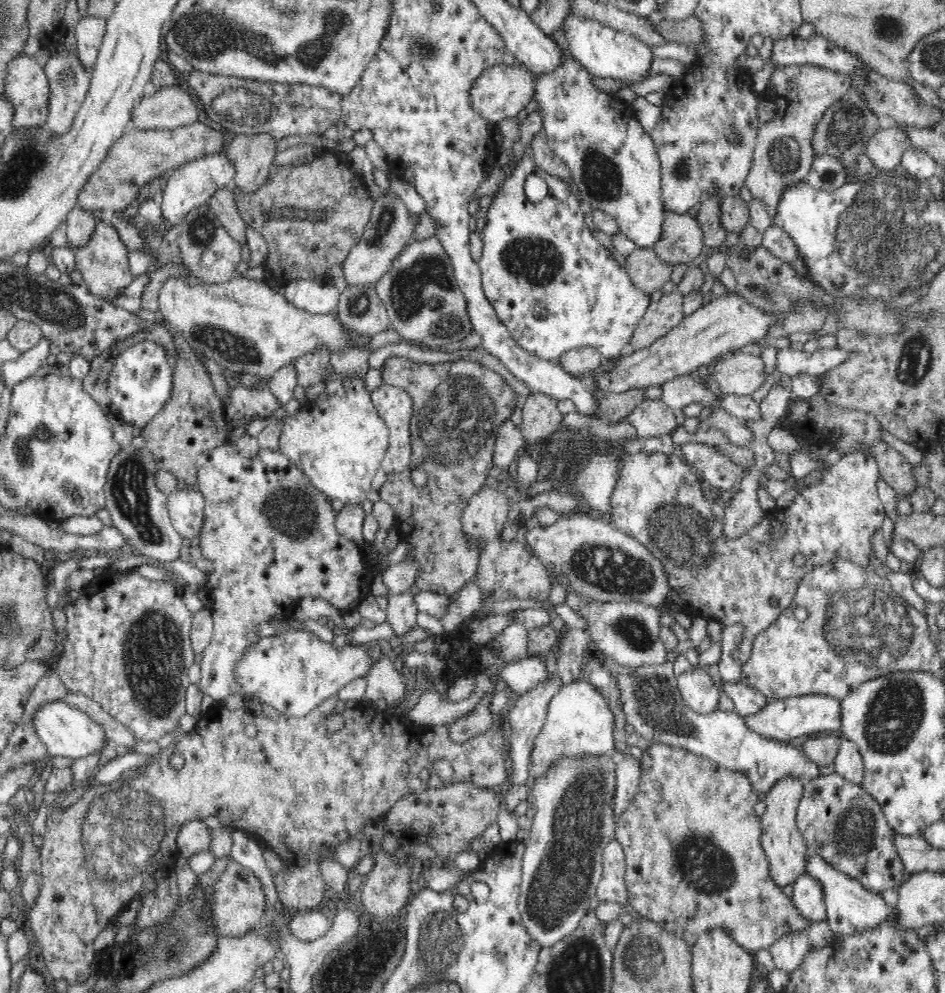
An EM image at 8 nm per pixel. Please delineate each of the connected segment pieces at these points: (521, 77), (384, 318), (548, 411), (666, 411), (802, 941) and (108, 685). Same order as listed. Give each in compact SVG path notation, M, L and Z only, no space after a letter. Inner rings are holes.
M504 63L488 67L472 81L469 96L467 98L472 110L482 118L496 123L505 118L516 117L522 109L530 109L531 93L534 92L534 79L530 70L524 65L515 63L507 66Z
M373 284L347 286L339 293L335 313L343 326L362 335L372 337L390 327L389 314Z
M542 392L531 393L522 406L521 430L525 446L548 443L544 440L554 434L562 422L563 415L552 396Z
M645 399L627 417L627 422L634 425L638 437L649 440L675 431L678 424L674 413L662 400Z
M806 929L788 933L770 946L769 952L775 962L775 968L790 972L803 961L806 950L810 948L807 934Z
M108 565L106 568L108 569L108 574L103 570L102 574L95 575L95 578L98 578L98 580L95 578L92 579L85 588L80 590L80 596L74 604L70 603L66 610L64 610L67 616L67 639L63 653L57 663L58 676L60 676L60 681L62 681L62 684L64 684L68 692L82 693L90 697L94 702L99 703L100 707L102 707L112 719L126 727L135 736L137 741L157 742L162 736L166 736L166 734L170 734L172 730L176 730L179 726L178 720L180 720L180 716L186 714L186 689L190 684L188 681L188 672L189 668L198 658L191 645L193 614L190 613L186 605L184 605L180 589L172 582L146 579L138 573L137 569L134 569L130 573L122 574L118 569L112 568L111 565Z

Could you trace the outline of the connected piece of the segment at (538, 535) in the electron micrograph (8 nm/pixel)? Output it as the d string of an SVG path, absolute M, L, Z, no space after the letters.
M574 512L558 519L548 528L530 528L524 534L525 544L543 562L555 564L562 569L562 578L566 585L584 600L601 602L638 601L649 605L660 605L669 594L668 571L660 559L656 559L648 547L621 532L612 523L604 522L600 517Z

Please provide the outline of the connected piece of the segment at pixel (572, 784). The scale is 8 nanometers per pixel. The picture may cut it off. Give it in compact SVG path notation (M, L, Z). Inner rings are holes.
M613 753L606 754L604 756L588 756L588 758L580 758L576 762L554 762L552 768L536 778L534 786L532 786L532 800L531 806L536 806L536 816L532 817L532 826L529 830L529 838L525 842L526 852L523 854L522 873L523 880L521 885L521 894L519 895L519 912L526 931L529 936L533 937L542 948L550 948L554 944L557 944L560 940L570 937L570 934L574 933L574 930L578 929L579 924L583 918L588 917L589 900L597 893L597 887L602 878L603 865L602 857L603 850L606 844L610 843L610 840L615 839L615 832L617 831L617 818L614 812L614 792L616 792L616 755Z

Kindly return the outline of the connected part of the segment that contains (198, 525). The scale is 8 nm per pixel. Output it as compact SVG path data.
M179 486L168 495L167 507L171 524L182 539L194 539L201 534L205 520L205 498L199 490Z

